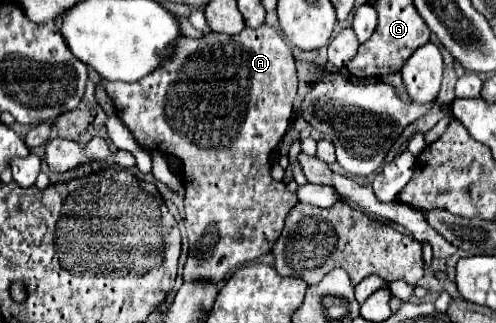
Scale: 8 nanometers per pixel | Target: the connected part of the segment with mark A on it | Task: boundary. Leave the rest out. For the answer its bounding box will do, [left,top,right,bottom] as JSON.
[98,26,298,282]

